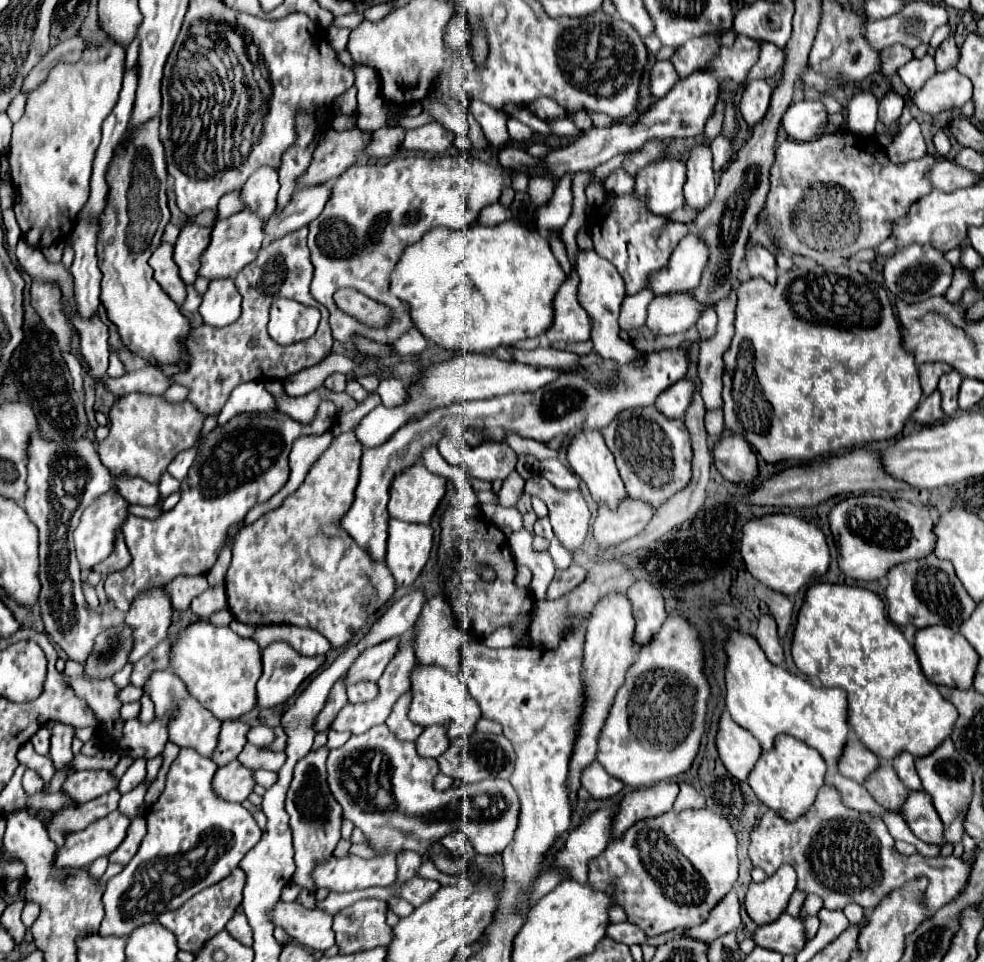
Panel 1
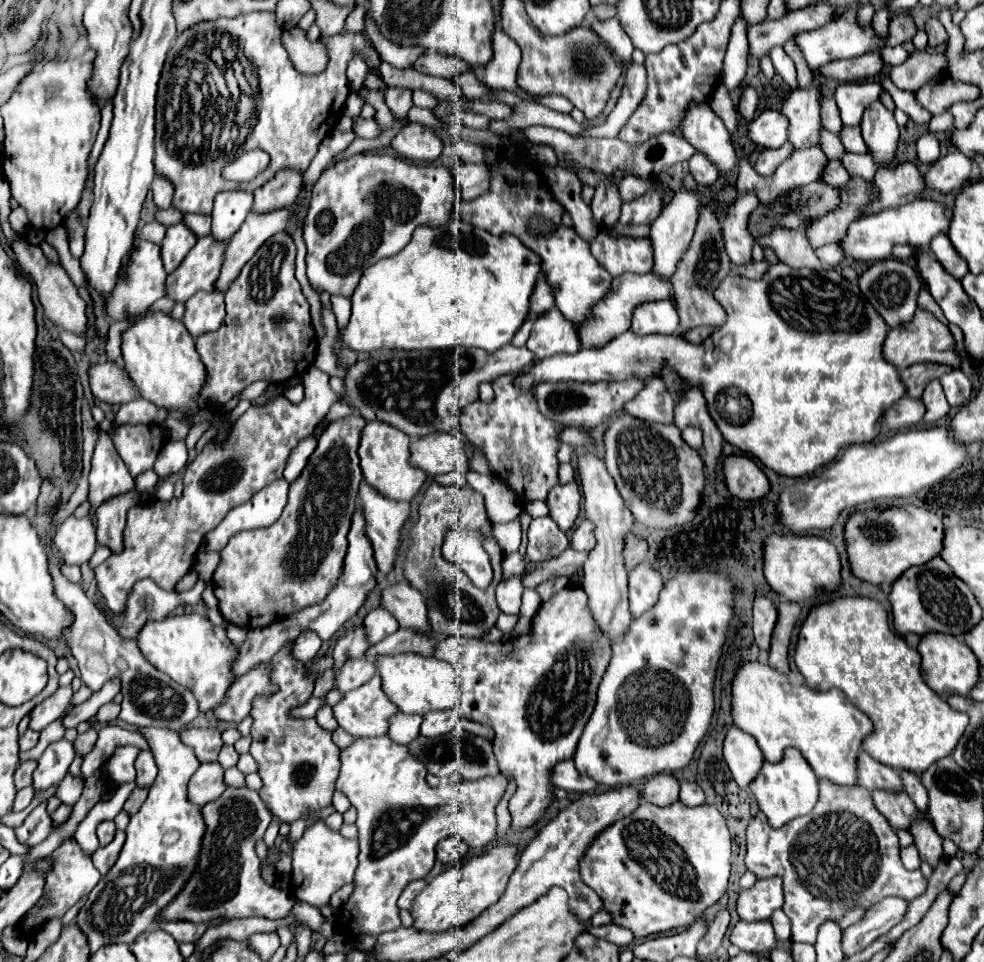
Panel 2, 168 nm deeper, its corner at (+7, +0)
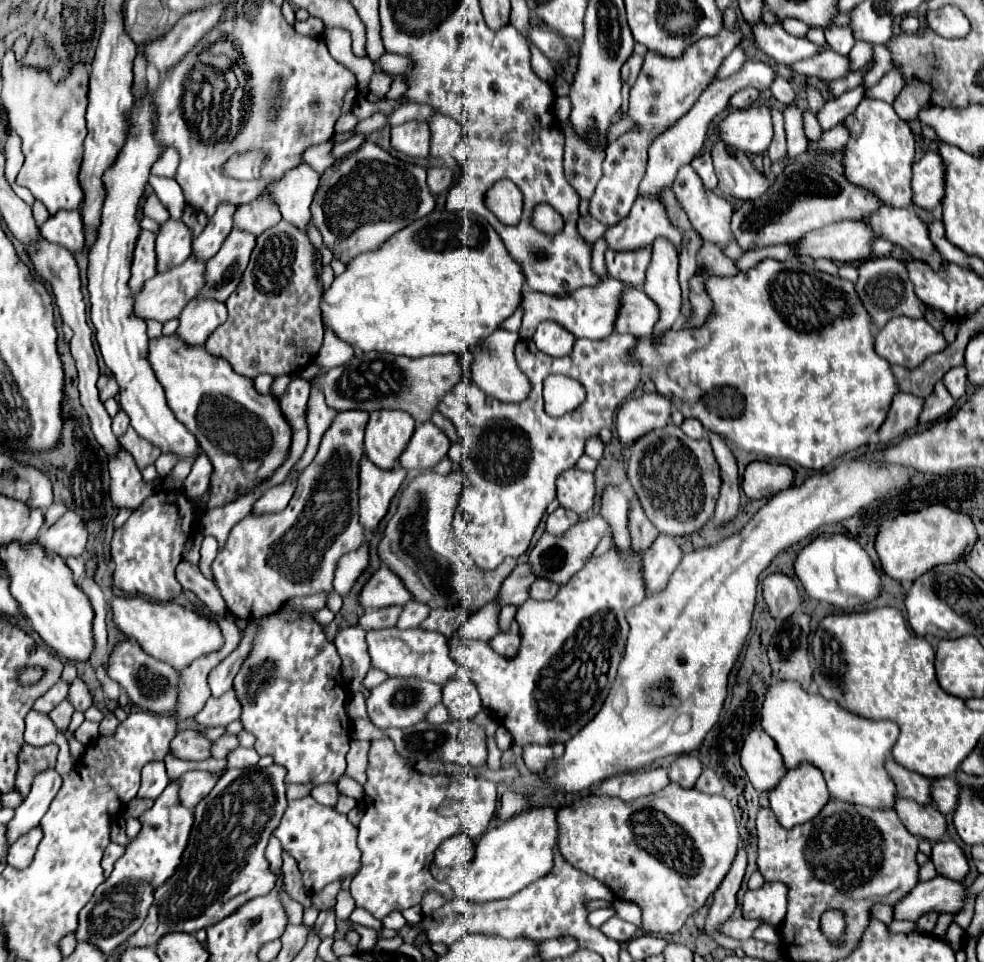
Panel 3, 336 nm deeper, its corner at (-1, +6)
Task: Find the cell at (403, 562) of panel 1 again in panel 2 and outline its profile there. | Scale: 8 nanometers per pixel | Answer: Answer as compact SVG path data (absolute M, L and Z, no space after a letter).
M366 482L360 484L358 498L360 498L360 508L362 508L362 514L366 520L364 532L374 548L374 560L378 564L378 570L388 574L396 560L396 550L398 550L398 542L400 542L400 526L406 522L406 518L410 514L410 506L408 506L408 502L398 502L398 500L390 500L386 496L382 496L376 488L372 488Z

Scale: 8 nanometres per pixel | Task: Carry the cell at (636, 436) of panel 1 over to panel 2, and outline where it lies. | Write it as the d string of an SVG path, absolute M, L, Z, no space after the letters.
M624 414L612 420L604 434L604 446L606 468L636 522L646 528L668 530L684 526L694 518L706 486L704 462L700 454L680 438L680 430L674 424L660 426L654 422L636 422L636 418Z

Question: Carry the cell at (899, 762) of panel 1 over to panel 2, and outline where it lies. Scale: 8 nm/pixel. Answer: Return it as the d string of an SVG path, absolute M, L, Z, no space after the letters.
M906 770L900 772L900 776L904 778L904 792L914 800L918 810L926 812L928 810L928 790L920 782L920 776L918 774L908 774Z

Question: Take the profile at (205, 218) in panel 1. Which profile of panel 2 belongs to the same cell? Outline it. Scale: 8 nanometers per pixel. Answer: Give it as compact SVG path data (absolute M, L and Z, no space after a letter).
M168 208L168 210L156 210L156 222L164 224L164 226L172 226L172 224L178 224L182 222L182 212L174 210L174 208Z

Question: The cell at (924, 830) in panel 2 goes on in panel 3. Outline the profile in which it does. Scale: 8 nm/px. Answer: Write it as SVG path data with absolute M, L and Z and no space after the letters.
M940 840L940 844L934 844L930 860L934 862L936 872L950 880L962 880L968 874L968 860L952 840Z

